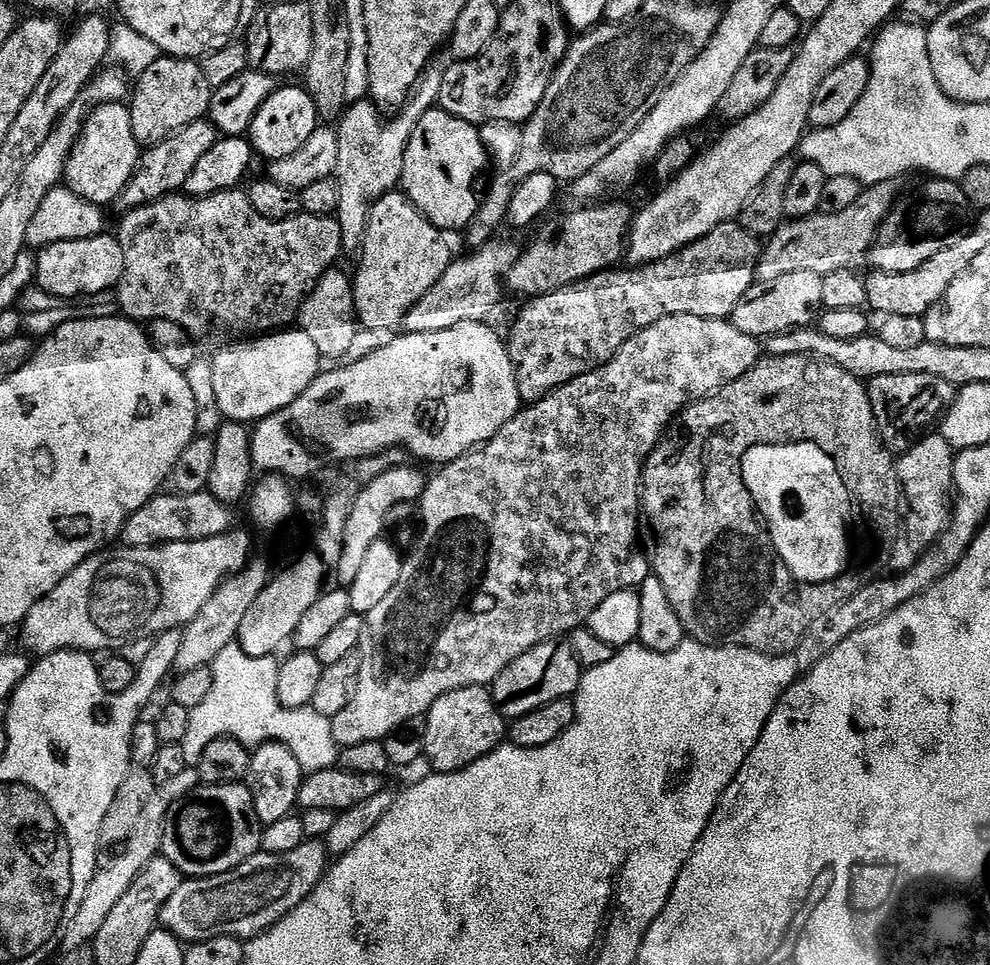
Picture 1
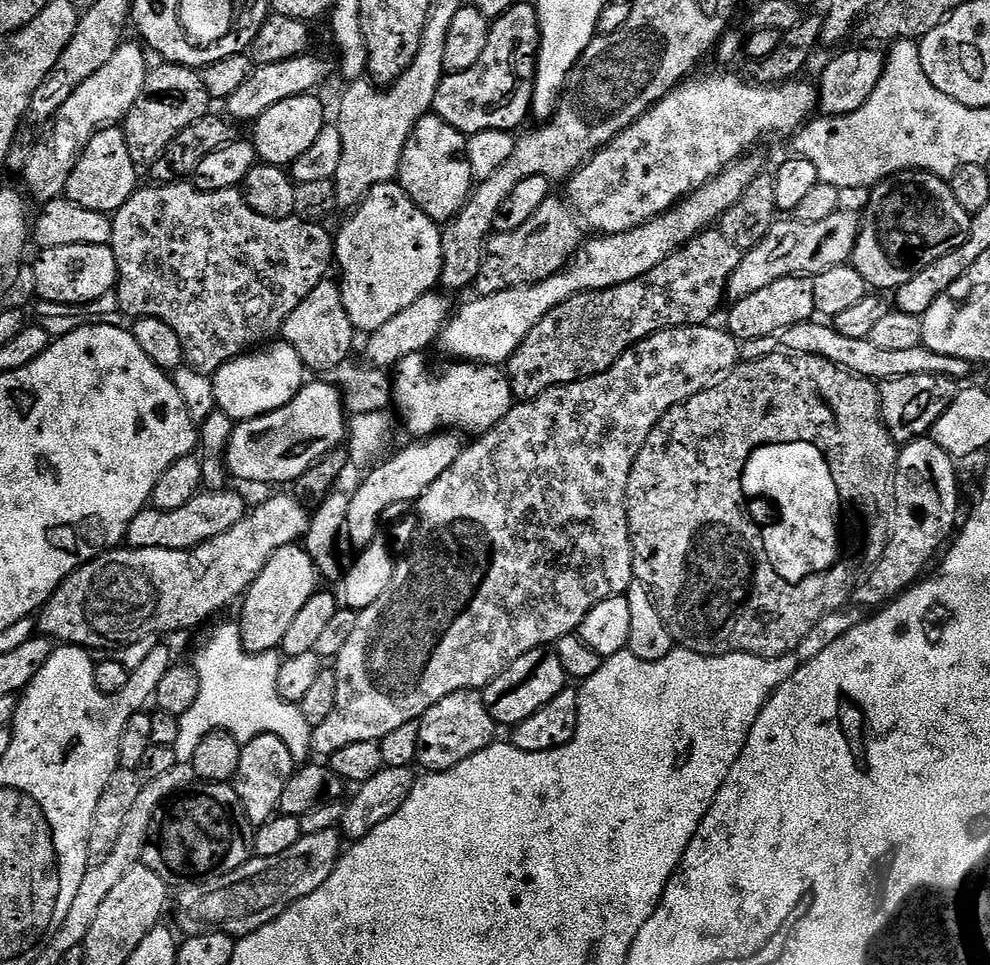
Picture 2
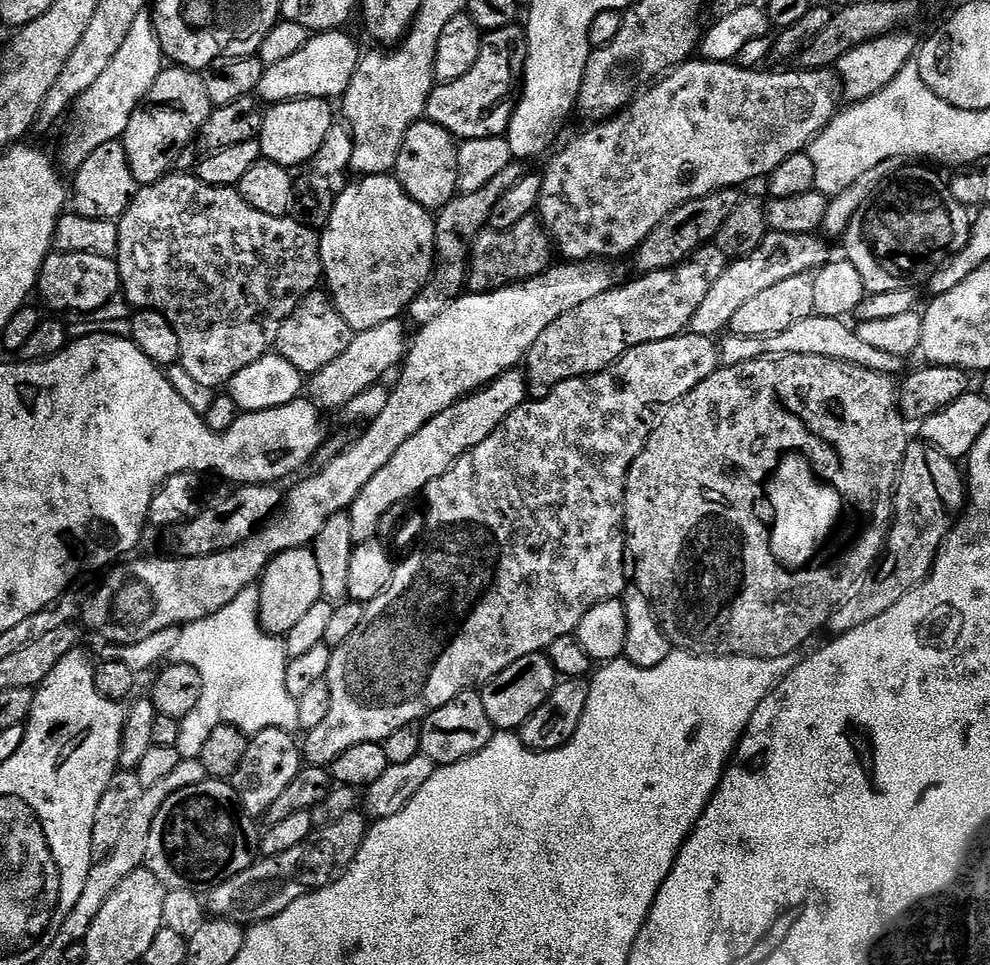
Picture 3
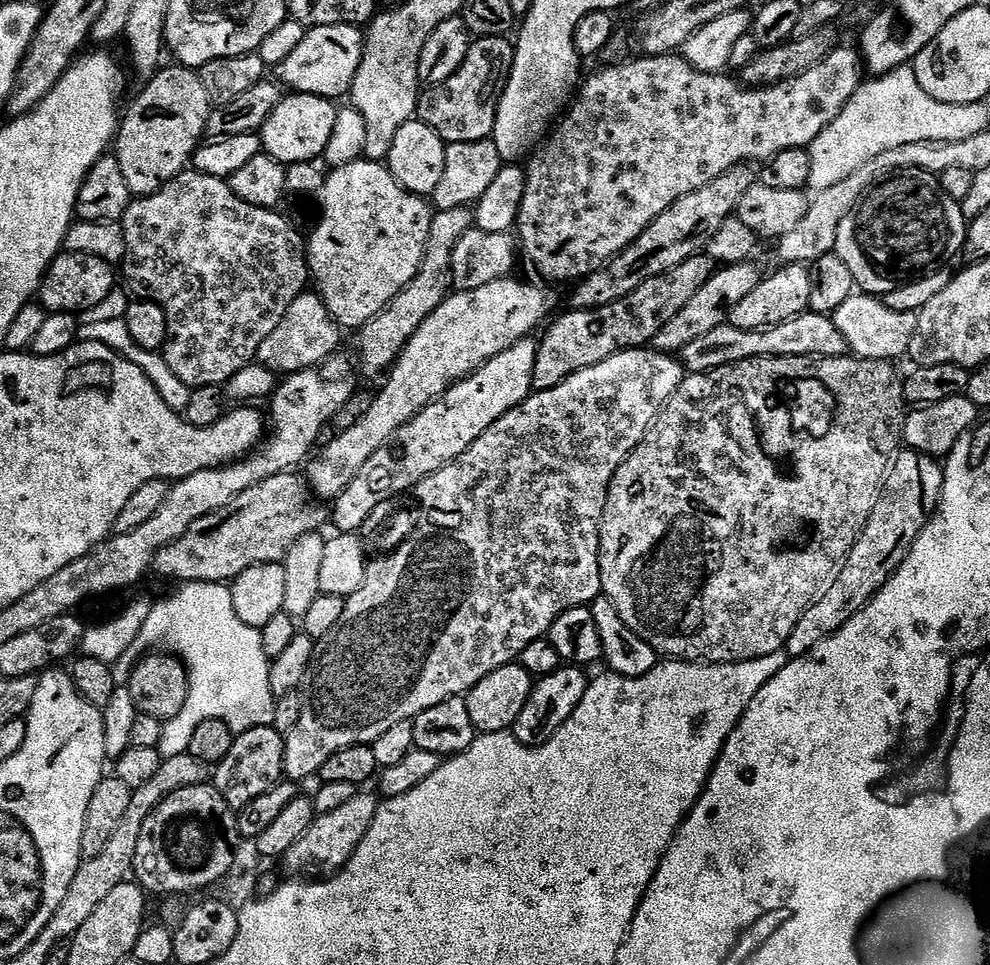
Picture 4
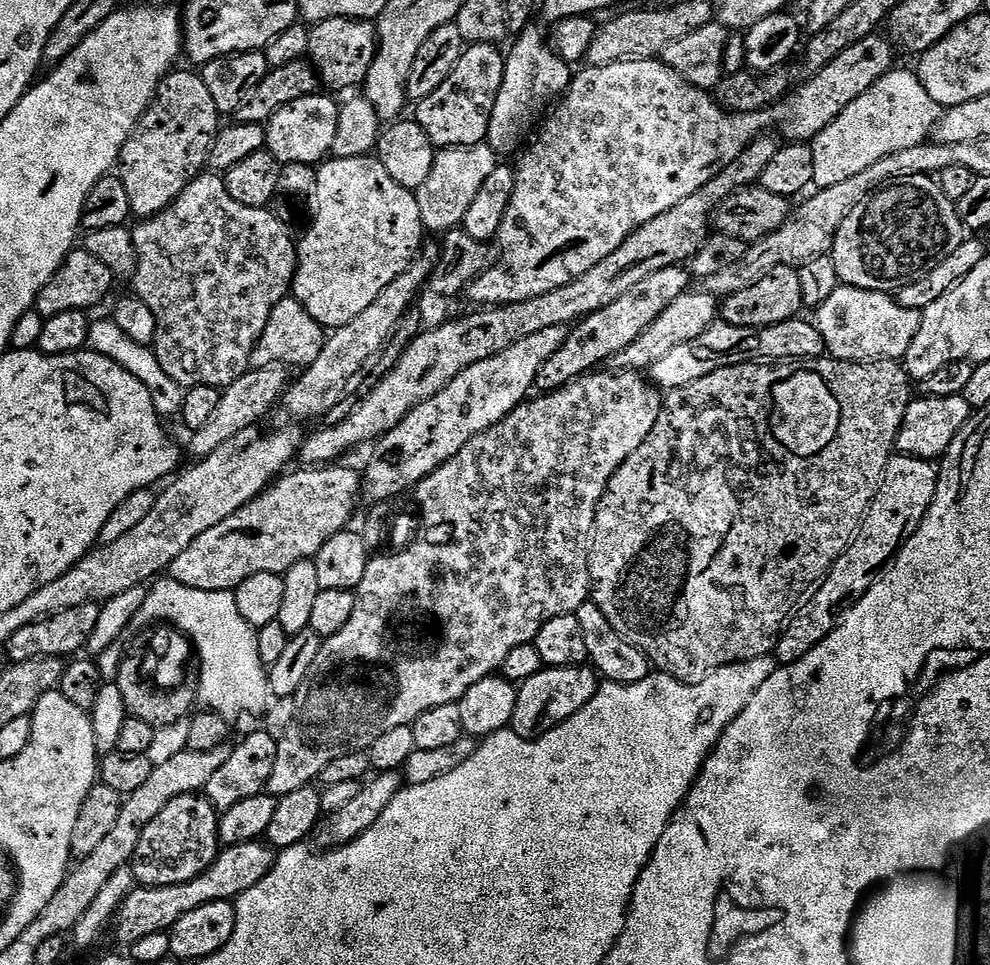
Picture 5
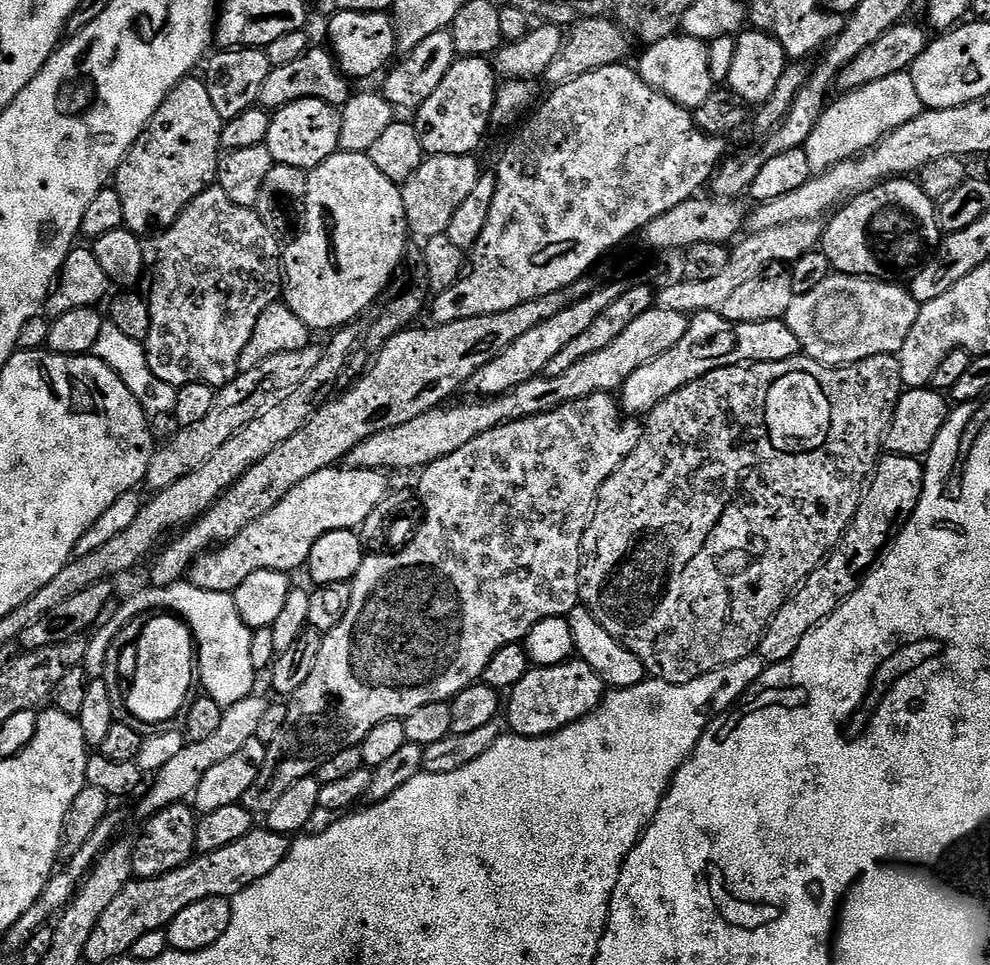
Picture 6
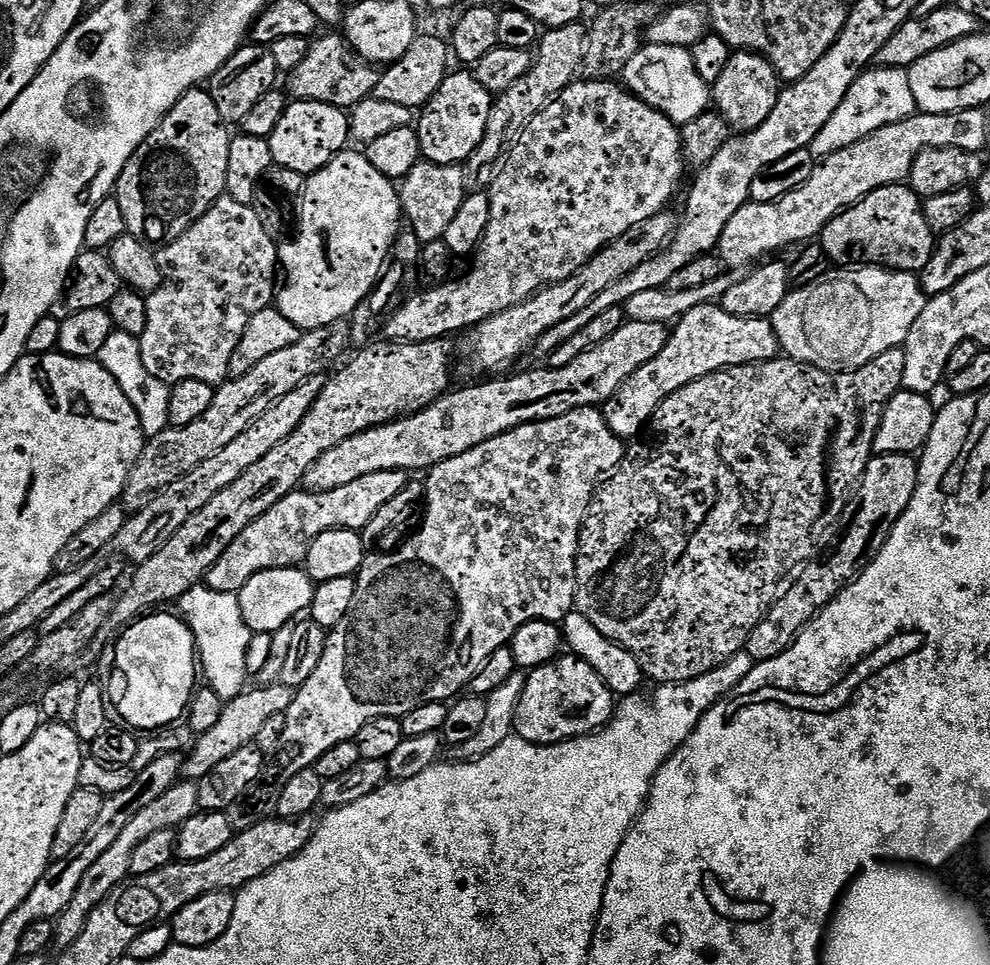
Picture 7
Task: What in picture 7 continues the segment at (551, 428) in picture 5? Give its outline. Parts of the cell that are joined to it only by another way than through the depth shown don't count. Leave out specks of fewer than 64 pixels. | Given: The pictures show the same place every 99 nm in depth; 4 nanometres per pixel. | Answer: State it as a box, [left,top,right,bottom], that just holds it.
[227,406,625,832]

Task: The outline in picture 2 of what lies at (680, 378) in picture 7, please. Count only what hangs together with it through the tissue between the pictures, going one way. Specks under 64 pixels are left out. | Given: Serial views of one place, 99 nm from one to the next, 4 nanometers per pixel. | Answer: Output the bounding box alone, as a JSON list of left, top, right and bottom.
[742,319,974,382]

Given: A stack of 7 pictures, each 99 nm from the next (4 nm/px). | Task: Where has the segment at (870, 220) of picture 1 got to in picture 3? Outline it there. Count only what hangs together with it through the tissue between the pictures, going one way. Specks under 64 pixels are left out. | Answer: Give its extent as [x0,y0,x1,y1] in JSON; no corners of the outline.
[690,231,830,337]

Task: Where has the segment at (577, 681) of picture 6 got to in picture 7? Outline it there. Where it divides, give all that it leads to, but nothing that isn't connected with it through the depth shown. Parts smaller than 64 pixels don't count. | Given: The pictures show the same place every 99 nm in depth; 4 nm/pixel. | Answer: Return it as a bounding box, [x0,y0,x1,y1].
[514,654,617,744]

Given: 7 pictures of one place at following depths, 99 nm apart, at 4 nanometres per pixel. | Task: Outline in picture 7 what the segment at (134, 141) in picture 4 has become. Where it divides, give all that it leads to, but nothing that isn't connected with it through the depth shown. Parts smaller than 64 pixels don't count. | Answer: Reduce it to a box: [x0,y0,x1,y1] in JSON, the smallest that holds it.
[114,87,231,246]

